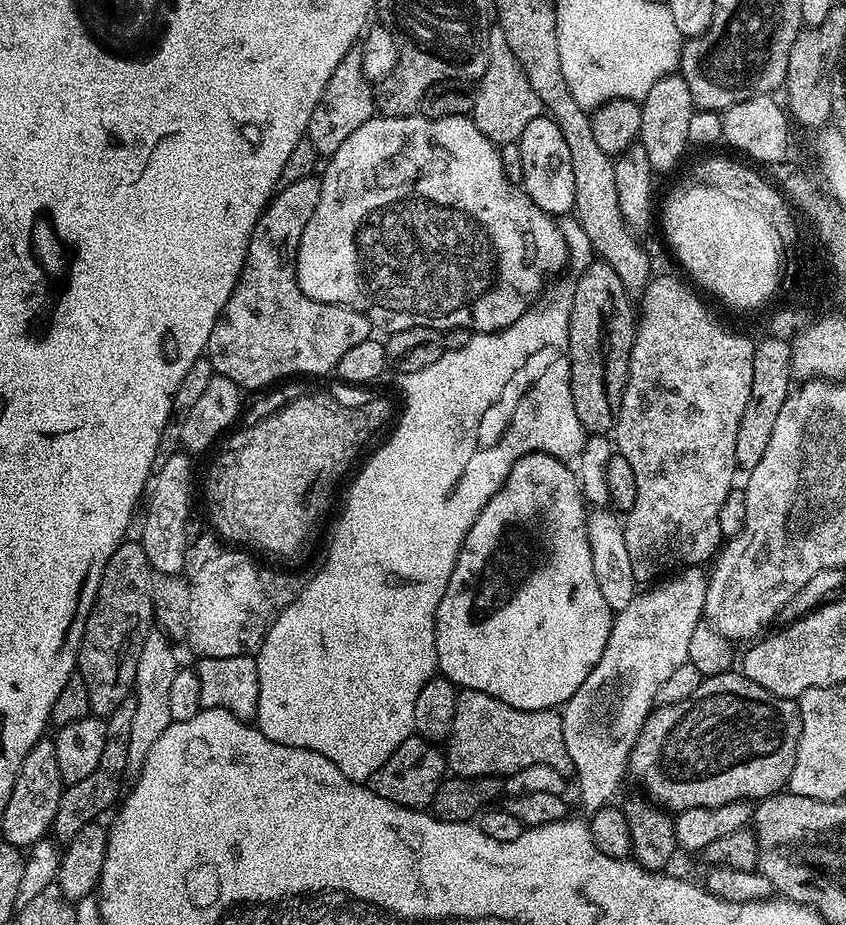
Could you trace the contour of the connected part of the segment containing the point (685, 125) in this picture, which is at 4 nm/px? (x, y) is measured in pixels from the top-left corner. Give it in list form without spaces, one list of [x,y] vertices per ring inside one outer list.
[[[678,74],[663,76],[650,86],[640,104],[642,126],[638,143],[650,154],[650,166],[653,173],[668,172],[684,156],[684,151],[690,148],[690,118],[694,111],[690,86]]]

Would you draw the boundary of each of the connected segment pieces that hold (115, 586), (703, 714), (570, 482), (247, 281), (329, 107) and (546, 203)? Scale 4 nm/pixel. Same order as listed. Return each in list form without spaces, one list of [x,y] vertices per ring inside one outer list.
[[[136,538],[125,539],[118,550],[110,554],[110,562],[106,562],[96,603],[88,611],[80,639],[80,652],[76,656],[78,674],[86,682],[86,694],[90,694],[90,712],[93,716],[111,716],[124,700],[133,695],[138,654],[142,654],[142,642],[154,624],[150,598],[153,575],[146,550]]]
[[[739,671],[723,672],[717,676],[701,679],[698,690],[694,690],[694,694],[690,694],[690,698],[682,698],[682,702],[674,702],[673,704],[657,707],[649,714],[647,722],[645,722],[638,734],[636,745],[633,746],[632,752],[628,756],[628,772],[631,779],[633,776],[645,788],[643,791],[659,807],[665,810],[671,810],[673,813],[685,812],[698,806],[713,808],[714,806],[722,806],[726,802],[738,802],[739,800],[759,802],[765,800],[767,796],[777,795],[787,785],[790,774],[794,770],[794,758],[798,750],[799,737],[800,706],[795,699],[770,694],[770,690],[766,690],[762,686],[750,682]]]
[[[531,452],[522,457],[510,470],[506,482],[482,506],[482,514],[474,518],[474,526],[464,539],[462,550],[456,559],[454,570],[450,574],[450,582],[446,586],[446,594],[442,594],[442,602],[436,611],[436,662],[439,675],[445,676],[457,689],[478,690],[482,694],[490,694],[506,706],[514,706],[518,710],[555,709],[563,706],[572,695],[586,682],[590,670],[602,658],[602,650],[606,650],[606,642],[610,638],[614,613],[606,606],[606,598],[602,598],[602,590],[598,590],[598,578],[594,578],[594,562],[588,541],[586,527],[586,501],[580,488],[580,477],[572,472],[565,461],[554,458],[545,452]]]
[[[313,174],[280,188],[261,212],[250,234],[248,253],[240,271],[238,282],[214,326],[208,339],[206,358],[212,363],[215,375],[230,378],[241,390],[264,388],[275,380],[287,376],[324,376],[335,373],[342,354],[346,354],[358,342],[366,342],[374,329],[363,314],[341,304],[323,304],[314,298],[306,298],[298,286],[296,277],[296,251],[302,242],[302,230],[314,210],[318,210],[318,198],[322,194],[321,177]]]
[[[360,46],[351,48],[346,58],[342,58],[342,62],[334,66],[334,74],[330,74],[330,82],[326,82],[326,90],[322,90],[322,98],[314,114],[310,114],[306,138],[314,142],[314,150],[318,150],[321,157],[332,156],[334,150],[338,150],[338,146],[342,146],[342,142],[346,142],[346,138],[350,138],[350,134],[354,134],[354,130],[362,126],[362,122],[377,115],[373,85],[366,74],[362,74],[362,52]]]
[[[541,114],[538,118],[534,118],[534,122],[530,122],[530,126],[526,126],[526,130],[522,130],[518,143],[522,150],[522,174],[524,175],[522,187],[524,191],[549,216],[553,218],[567,217],[576,207],[574,202],[574,166],[570,162],[570,149],[566,146],[566,138],[562,138],[562,130],[552,121],[551,116]]]

